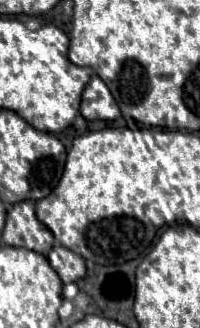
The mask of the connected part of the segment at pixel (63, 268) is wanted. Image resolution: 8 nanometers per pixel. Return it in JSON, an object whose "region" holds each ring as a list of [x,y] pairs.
{"region":[[[56,243],[48,255],[48,261],[52,265],[52,269],[60,275],[60,279],[64,283],[72,283],[78,281],[86,275],[86,265],[84,259],[80,255],[76,255],[74,251],[62,247],[60,243]]]}

